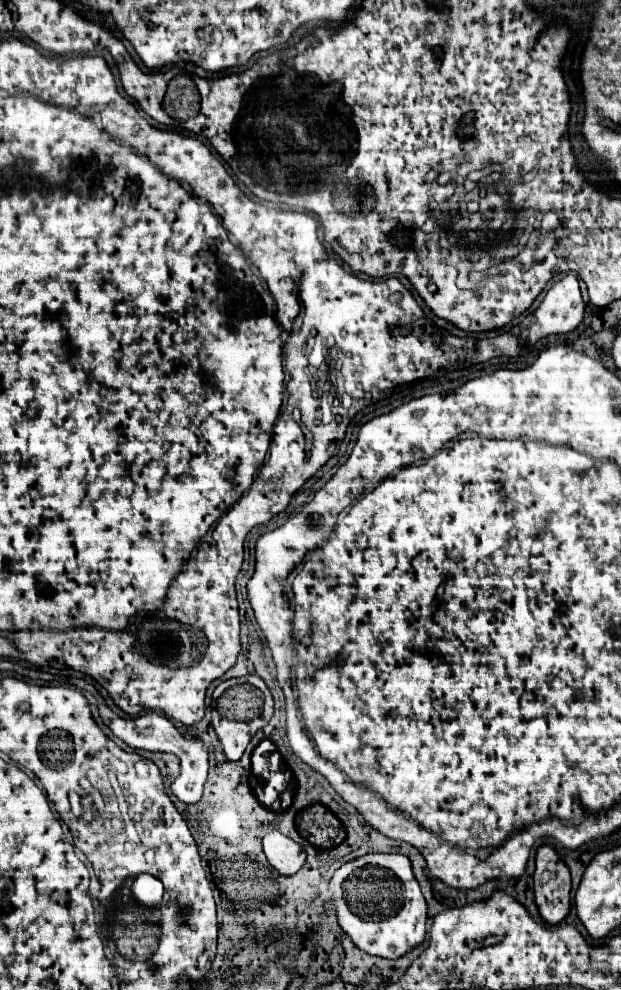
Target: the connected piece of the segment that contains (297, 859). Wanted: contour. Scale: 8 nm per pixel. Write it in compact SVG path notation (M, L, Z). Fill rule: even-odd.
M270 831L264 837L264 853L268 863L282 875L294 875L306 861L304 849L280 831Z

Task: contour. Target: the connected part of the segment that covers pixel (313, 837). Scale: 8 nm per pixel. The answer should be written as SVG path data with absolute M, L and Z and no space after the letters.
M316 803L306 807L296 815L296 827L304 839L308 839L318 849L338 847L346 839L344 825L340 827L340 819L324 805Z

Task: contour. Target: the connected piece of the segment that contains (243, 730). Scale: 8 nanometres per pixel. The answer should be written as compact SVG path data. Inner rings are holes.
M214 711L212 723L214 723L218 739L224 747L226 757L230 761L238 761L242 757L242 753L246 751L246 745L250 743L250 739L256 735L256 731L260 731L268 723L268 719L260 713L256 717L250 717L248 721L234 721L234 719L226 719L224 715Z

